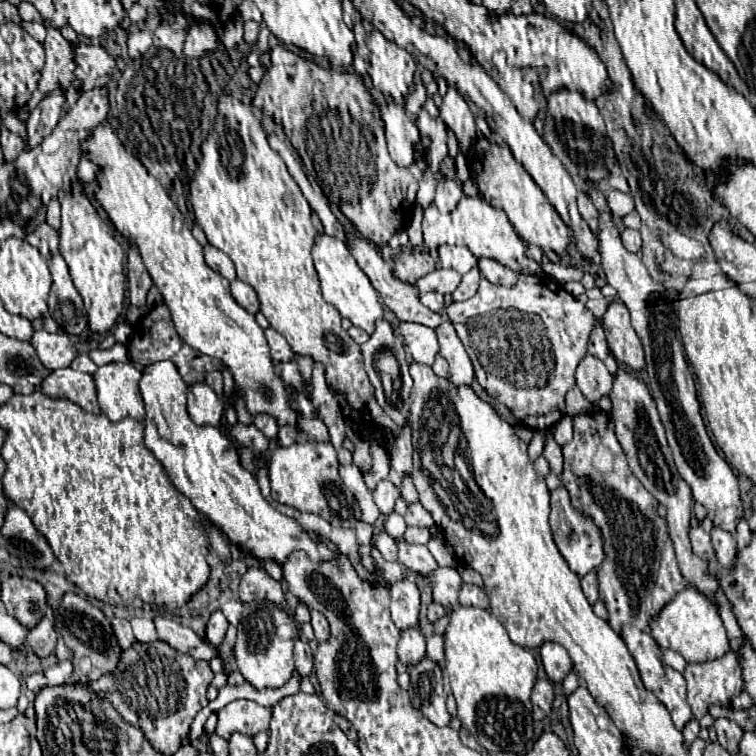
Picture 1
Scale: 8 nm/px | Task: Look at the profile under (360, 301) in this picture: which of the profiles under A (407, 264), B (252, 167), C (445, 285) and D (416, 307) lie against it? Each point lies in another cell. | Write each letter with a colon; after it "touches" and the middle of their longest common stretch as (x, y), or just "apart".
A: apart
B: touches (318, 280)
C: apart
D: touches (364, 273)

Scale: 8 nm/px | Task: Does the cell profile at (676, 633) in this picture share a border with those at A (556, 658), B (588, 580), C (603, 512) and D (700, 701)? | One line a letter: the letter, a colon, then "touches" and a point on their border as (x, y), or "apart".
A: apart
B: apart
C: touches (657, 613)
D: touches (709, 659)

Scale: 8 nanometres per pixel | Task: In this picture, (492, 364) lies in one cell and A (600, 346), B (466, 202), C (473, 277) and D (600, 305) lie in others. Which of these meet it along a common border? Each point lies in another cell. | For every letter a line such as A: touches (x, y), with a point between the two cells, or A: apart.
A: touches (589, 337)
B: touches (531, 273)
C: touches (472, 296)
D: touches (591, 311)

